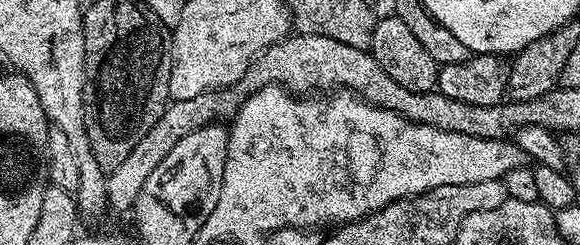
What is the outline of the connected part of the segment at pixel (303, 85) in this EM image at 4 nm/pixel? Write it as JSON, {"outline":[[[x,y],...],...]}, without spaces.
{"outline":[[[296,32],[257,54],[248,71],[236,81],[235,86],[230,86],[220,93],[203,94],[194,96],[194,100],[178,100],[169,104],[162,116],[158,116],[158,124],[154,124],[154,128],[150,128],[150,132],[146,132],[146,136],[142,136],[142,140],[134,144],[134,152],[130,152],[130,156],[126,156],[126,160],[122,160],[122,164],[118,164],[118,168],[114,168],[108,174],[109,207],[113,211],[131,211],[136,205],[142,184],[146,184],[150,172],[154,172],[154,168],[158,168],[158,164],[162,164],[162,160],[166,160],[170,152],[174,152],[174,144],[178,144],[178,140],[190,136],[190,132],[201,130],[203,126],[215,123],[217,119],[227,119],[235,115],[249,94],[273,84],[282,84],[284,89],[291,90],[296,96],[308,96],[313,92],[332,92],[339,87],[341,91],[351,92],[363,98],[371,106],[394,110],[412,122],[433,126],[446,132],[458,132],[462,136],[504,138],[504,130],[513,129],[511,105],[483,106],[462,100],[450,100],[450,96],[430,90],[410,92],[410,88],[402,88],[402,84],[397,84],[393,78],[386,76],[378,60],[374,60],[374,56],[368,50],[360,50],[342,40],[330,40],[330,36]]]}

